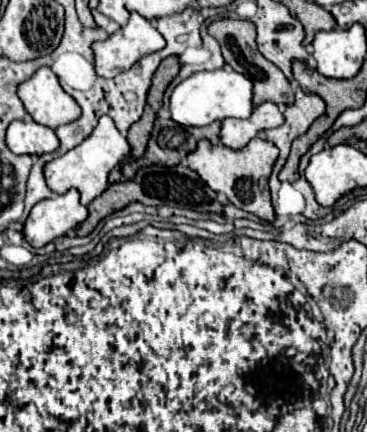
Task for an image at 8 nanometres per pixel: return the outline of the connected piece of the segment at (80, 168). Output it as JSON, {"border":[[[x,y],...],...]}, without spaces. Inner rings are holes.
{"border":[[[103,115],[97,127],[93,129],[93,133],[83,143],[79,143],[65,155],[45,165],[45,181],[49,189],[55,193],[67,193],[71,187],[77,189],[81,193],[81,205],[89,205],[93,199],[97,199],[101,193],[107,191],[111,169],[117,165],[123,165],[127,159],[131,159],[131,145],[119,133],[113,119]]]}

